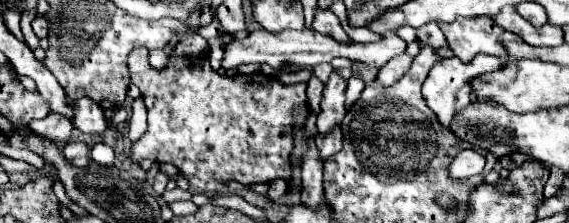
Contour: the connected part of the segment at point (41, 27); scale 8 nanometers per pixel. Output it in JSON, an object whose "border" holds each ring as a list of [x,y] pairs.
{"border":[[[36,16],[32,20],[32,28],[34,28],[34,32],[36,32],[38,38],[46,38],[48,36],[48,28],[50,28],[48,16]]]}

